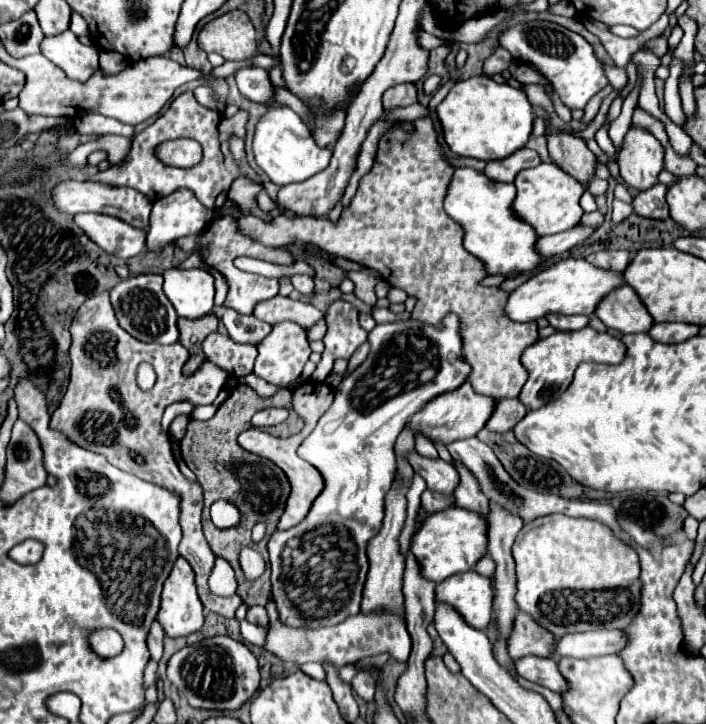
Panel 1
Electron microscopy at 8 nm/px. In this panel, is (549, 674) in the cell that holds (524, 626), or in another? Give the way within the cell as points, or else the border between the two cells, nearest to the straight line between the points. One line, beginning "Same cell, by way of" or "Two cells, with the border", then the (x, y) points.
Two cells, with the border (515, 661), (520, 660), (525, 656), (532, 655), (545, 658), (556, 657)

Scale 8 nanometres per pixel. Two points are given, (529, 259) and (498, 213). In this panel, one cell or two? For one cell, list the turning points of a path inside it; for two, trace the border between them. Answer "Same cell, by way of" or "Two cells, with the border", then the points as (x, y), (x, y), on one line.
Same cell, by way of (514, 236)

